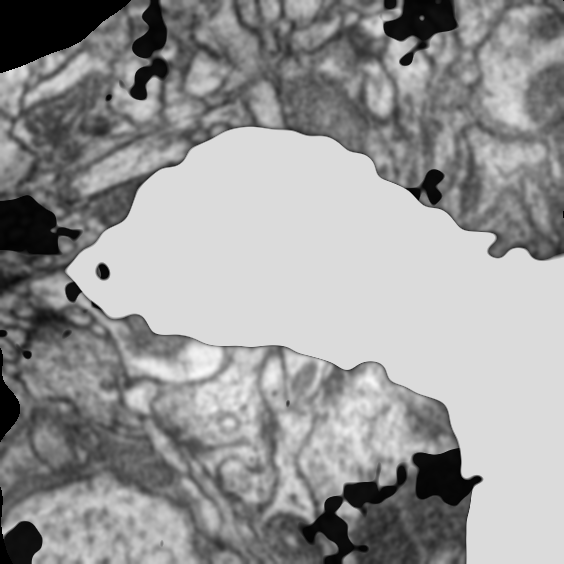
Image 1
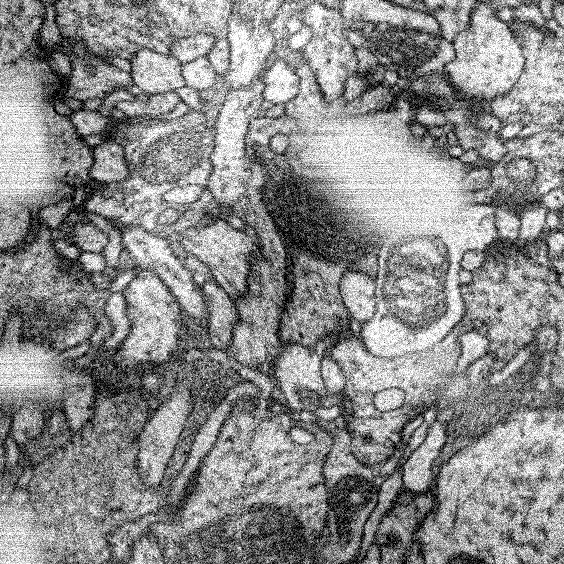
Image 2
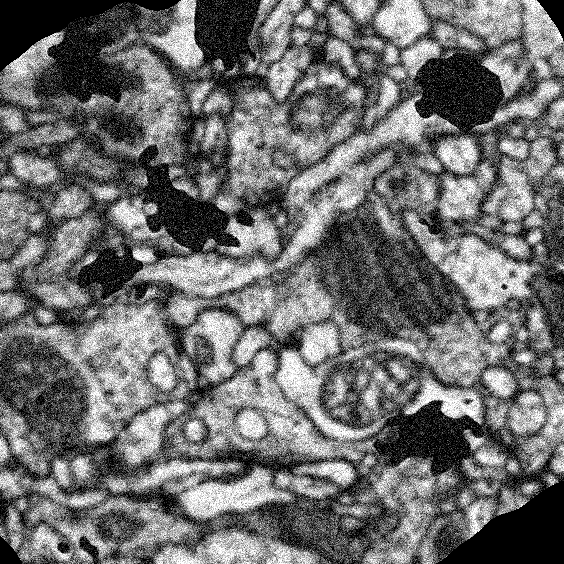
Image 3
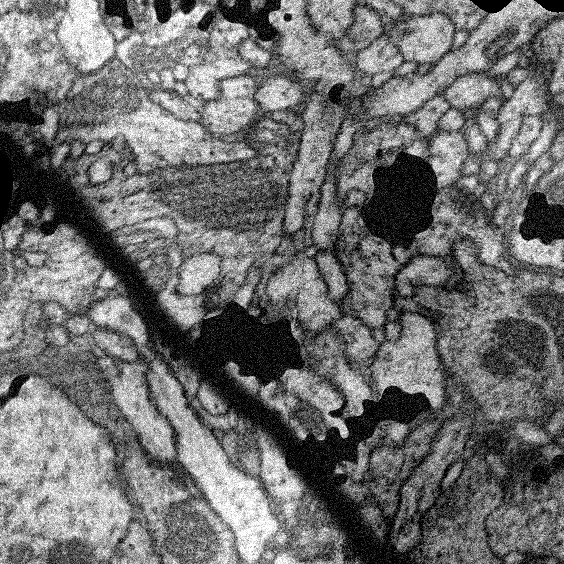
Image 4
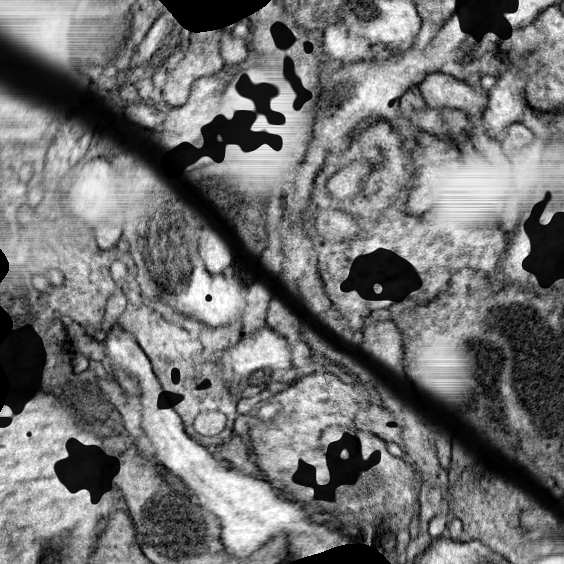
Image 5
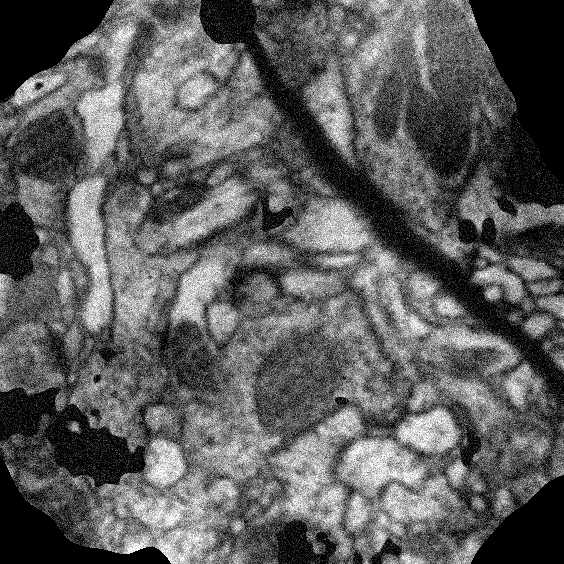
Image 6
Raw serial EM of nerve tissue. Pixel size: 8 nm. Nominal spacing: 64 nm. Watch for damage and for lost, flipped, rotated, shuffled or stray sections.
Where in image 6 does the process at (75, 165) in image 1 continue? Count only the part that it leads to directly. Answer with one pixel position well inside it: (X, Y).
(358, 514)

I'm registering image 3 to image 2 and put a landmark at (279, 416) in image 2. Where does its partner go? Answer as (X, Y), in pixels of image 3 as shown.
(166, 334)

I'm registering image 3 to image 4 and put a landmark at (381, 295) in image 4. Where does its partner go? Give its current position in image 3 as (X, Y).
(218, 192)

